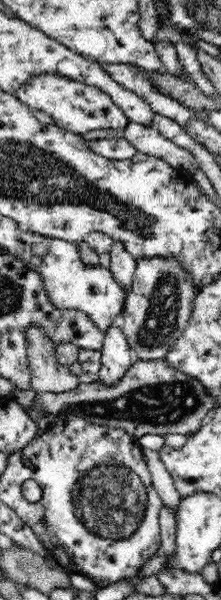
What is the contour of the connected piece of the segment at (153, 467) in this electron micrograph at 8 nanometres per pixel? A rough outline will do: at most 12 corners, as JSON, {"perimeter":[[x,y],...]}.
{"perimeter":[[142,447],[163,506],[177,512],[182,498],[159,451]]}

